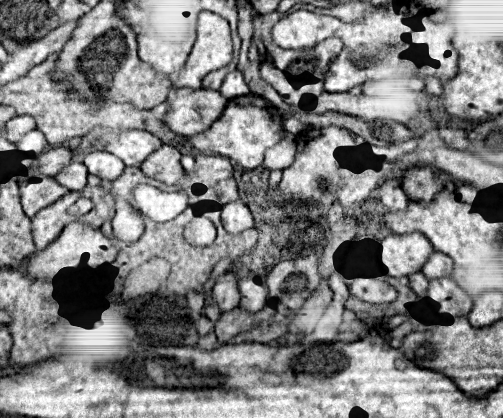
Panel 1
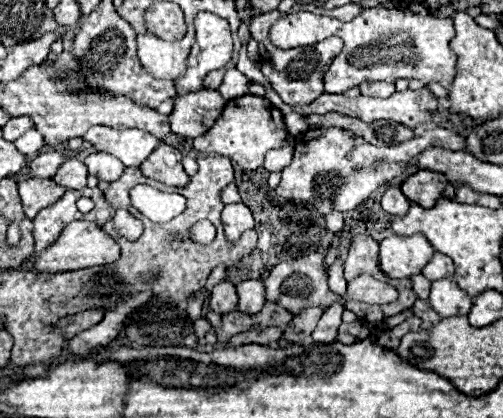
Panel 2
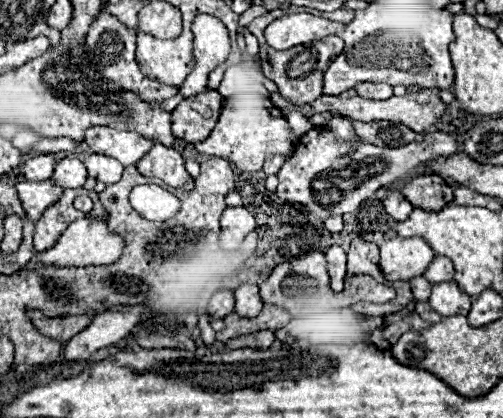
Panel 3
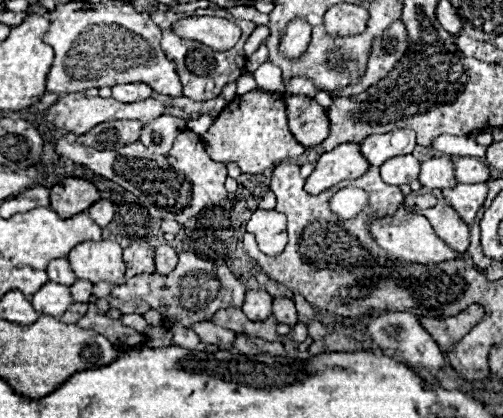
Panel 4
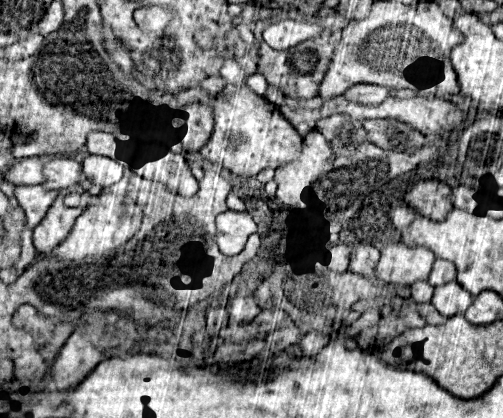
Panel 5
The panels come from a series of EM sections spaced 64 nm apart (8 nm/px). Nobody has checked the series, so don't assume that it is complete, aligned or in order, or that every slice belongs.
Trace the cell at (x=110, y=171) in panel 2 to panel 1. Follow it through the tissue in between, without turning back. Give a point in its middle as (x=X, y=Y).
(x=102, y=163)

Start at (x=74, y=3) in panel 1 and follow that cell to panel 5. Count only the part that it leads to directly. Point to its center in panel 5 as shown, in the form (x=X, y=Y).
(x=53, y=18)

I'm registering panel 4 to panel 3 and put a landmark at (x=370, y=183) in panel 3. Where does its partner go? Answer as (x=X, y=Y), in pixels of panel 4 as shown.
(x=132, y=183)

